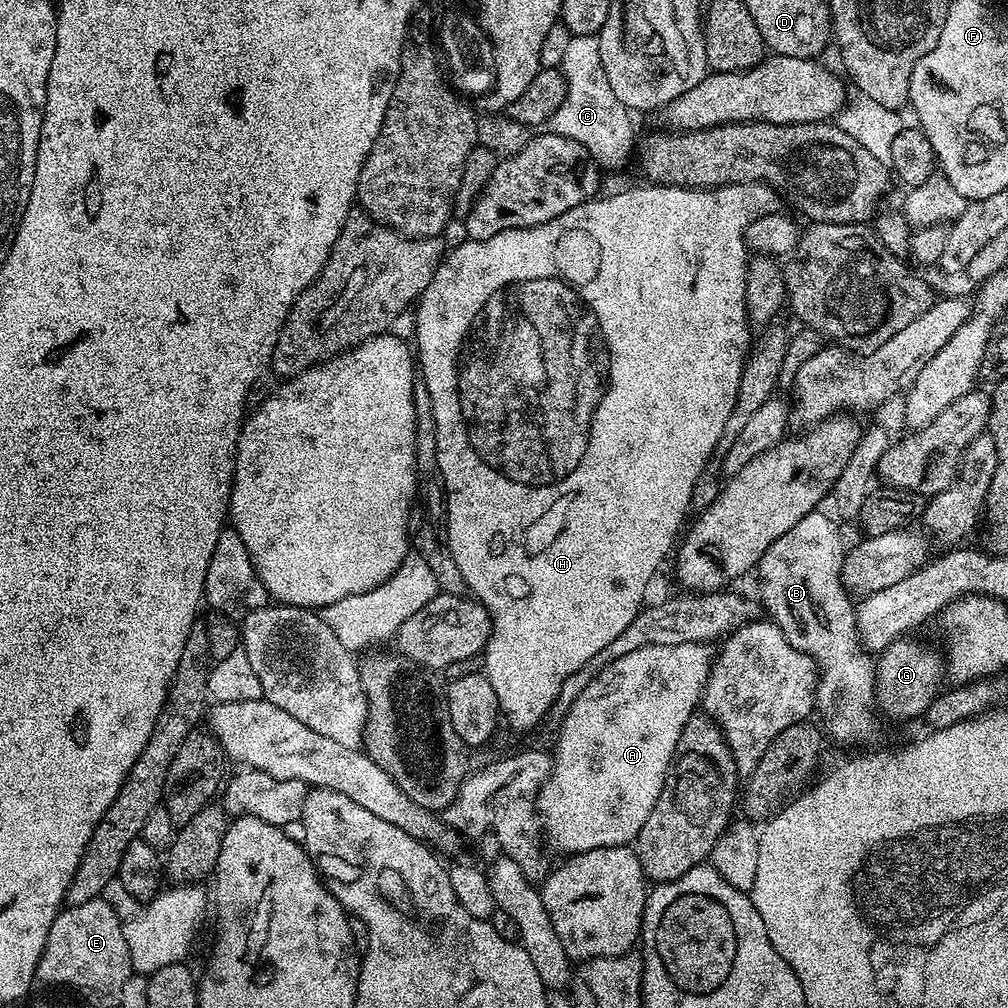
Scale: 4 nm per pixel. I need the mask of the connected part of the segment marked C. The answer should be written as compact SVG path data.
M573 36L570 46L566 46L559 70L567 83L566 96L551 118L551 131L581 144L601 169L620 168L631 156L633 159L638 135L628 121L629 109L614 98L614 90L610 90L610 82L606 82L599 39L596 36Z

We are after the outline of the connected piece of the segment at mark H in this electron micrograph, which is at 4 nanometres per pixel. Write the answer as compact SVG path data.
M649 183L647 187L628 188L625 192L614 193L613 196L601 195L599 198L590 199L585 204L579 204L566 210L566 214L558 214L558 218L550 218L550 222L535 224L533 228L502 230L502 234L494 234L494 238L485 240L468 239L462 246L451 249L441 260L434 278L430 278L430 286L426 286L426 290L420 295L414 308L414 352L418 357L419 375L420 372L424 375L421 376L422 383L426 386L426 390L430 390L430 398L433 402L438 470L444 480L449 553L461 571L462 578L465 579L467 591L484 605L492 619L492 633L488 639L488 645L484 647L482 653L482 671L487 676L490 686L494 686L494 694L498 694L501 717L506 724L508 720L509 726L517 728L520 732L528 732L542 722L544 724L551 707L554 706L555 699L558 698L562 682L565 682L566 678L570 677L570 674L574 674L576 670L581 670L582 666L585 666L598 650L605 649L614 638L622 634L635 616L641 612L642 605L645 603L644 587L651 582L652 575L660 568L660 563L667 556L669 559L670 553L685 527L684 515L692 508L694 486L705 475L704 467L707 466L712 451L721 447L720 439L726 430L726 422L734 410L744 362L748 359L750 351L750 340L748 344L750 325L744 309L744 279L750 252L745 245L744 232L752 222L762 218L763 215L781 211L781 197L768 184L726 184L707 190L678 188L670 184L654 183Z

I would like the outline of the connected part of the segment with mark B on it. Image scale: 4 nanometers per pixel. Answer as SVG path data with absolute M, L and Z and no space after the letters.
M817 510L806 514L802 522L790 526L782 538L778 538L762 554L758 565L760 572L759 603L773 624L777 624L786 634L786 642L816 663L816 703L818 712L825 716L823 727L836 740L844 744L866 743L876 736L876 665L860 642L860 631L856 628L854 600L841 584L846 543L840 537L836 524L824 513Z

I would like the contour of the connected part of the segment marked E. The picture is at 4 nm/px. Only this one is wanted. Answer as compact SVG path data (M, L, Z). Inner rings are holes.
M100 898L65 907L57 914L50 926L46 944L36 966L37 976L43 974L49 980L69 980L80 982L81 985L96 984L94 990L101 989L104 993L115 991L116 987L122 987L129 976L133 975L134 969L130 950L126 946L126 938L122 934L122 926L120 922L114 922L120 918L121 913L113 908L111 903L100 906Z

